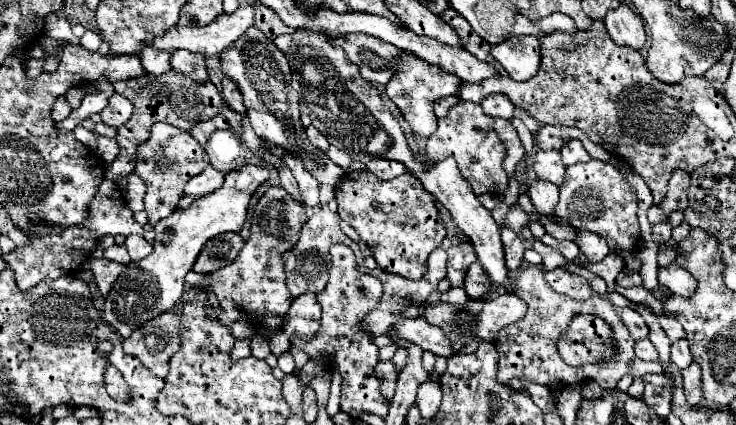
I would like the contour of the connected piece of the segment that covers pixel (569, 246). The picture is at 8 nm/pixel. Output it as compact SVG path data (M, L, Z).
M544 234L542 238L540 238L540 242L542 244L546 244L546 246L550 246L550 248L554 248L556 252L560 252L566 260L576 260L578 258L578 254L580 254L580 250L578 250L578 246L574 244L574 242L560 242L560 240L556 240L556 238L552 238L552 236L548 236L548 234Z

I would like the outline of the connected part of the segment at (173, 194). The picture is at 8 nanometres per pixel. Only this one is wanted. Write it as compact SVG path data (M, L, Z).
M164 122L152 128L148 142L140 144L138 148L138 158L136 158L136 168L134 168L134 172L148 186L144 204L146 204L148 222L152 226L176 210L178 200L184 196L184 184L192 176L204 172L206 166L208 166L208 154L204 152L204 148L200 148L200 144L196 144L196 140L192 140L188 132L176 126L168 126Z

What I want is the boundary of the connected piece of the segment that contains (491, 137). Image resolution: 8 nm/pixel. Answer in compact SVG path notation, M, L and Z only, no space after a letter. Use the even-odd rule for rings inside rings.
M460 100L456 106L450 108L450 112L448 112L446 118L438 120L438 130L428 138L428 142L426 142L428 160L436 162L436 160L444 160L444 158L454 158L458 162L460 174L468 182L474 182L472 190L476 194L484 194L484 192L488 192L488 194L502 194L508 188L508 176L504 176L504 168L502 168L504 144L500 144L500 138L496 136L492 124L494 124L494 118L488 116L488 114L484 114L484 110L482 110L480 104L472 104L472 102Z

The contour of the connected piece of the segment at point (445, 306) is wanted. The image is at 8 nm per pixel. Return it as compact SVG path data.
M502 294L494 300L468 300L464 306L458 304L448 304L448 302L436 302L430 304L426 308L424 318L428 320L428 324L442 328L442 332L450 338L450 346L452 346L452 354L460 352L466 344L470 344L474 338L484 340L484 342L494 342L498 332L508 326L518 322L522 316L526 314L526 304L524 300L520 300L514 294Z

